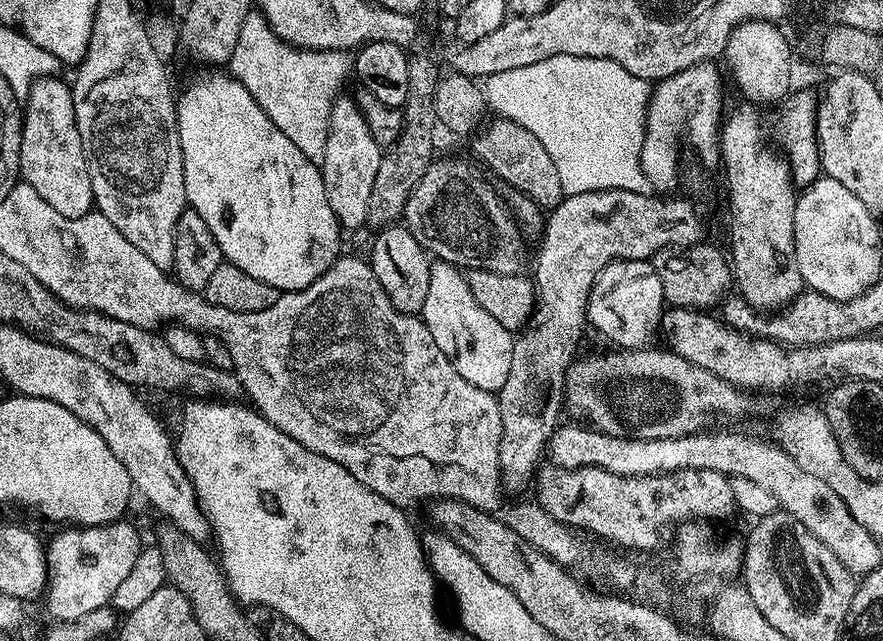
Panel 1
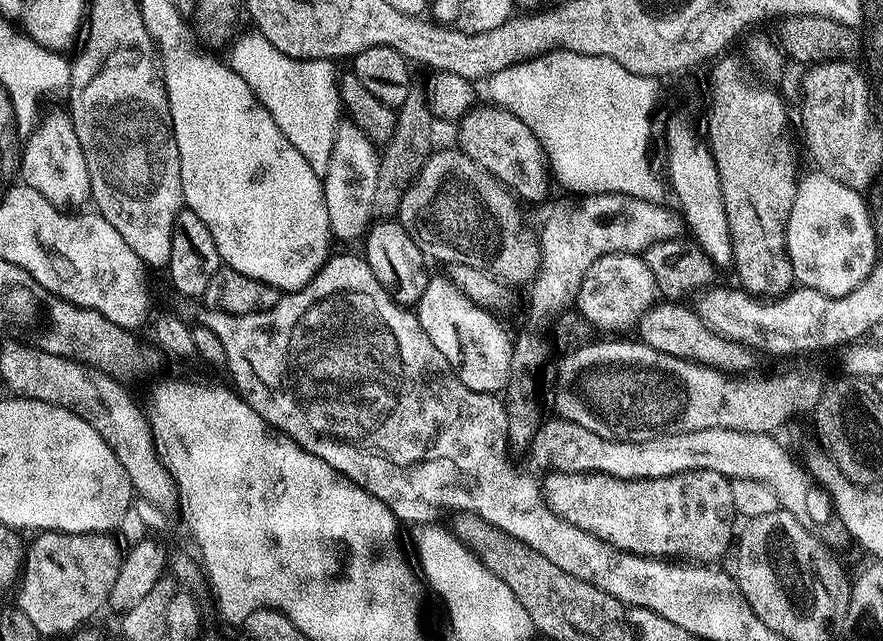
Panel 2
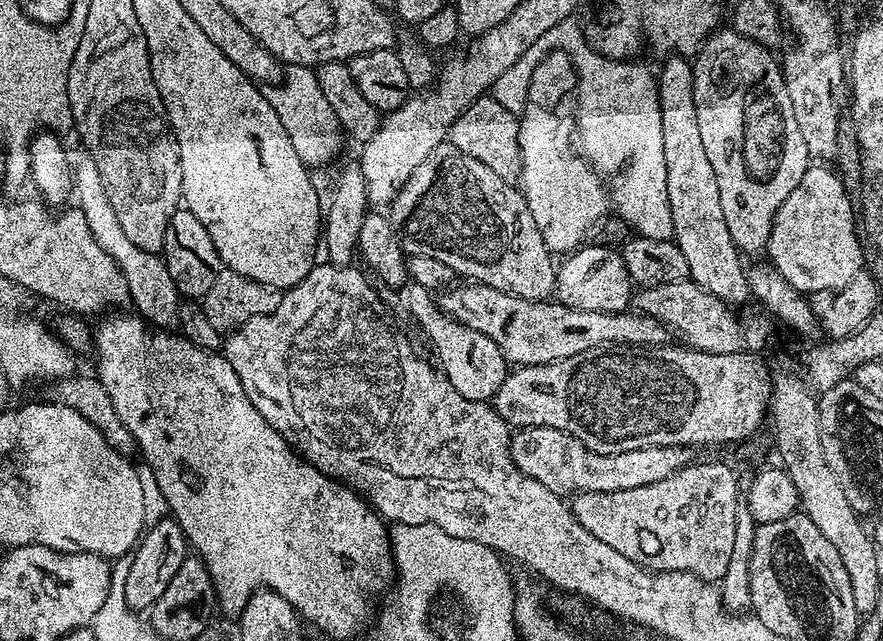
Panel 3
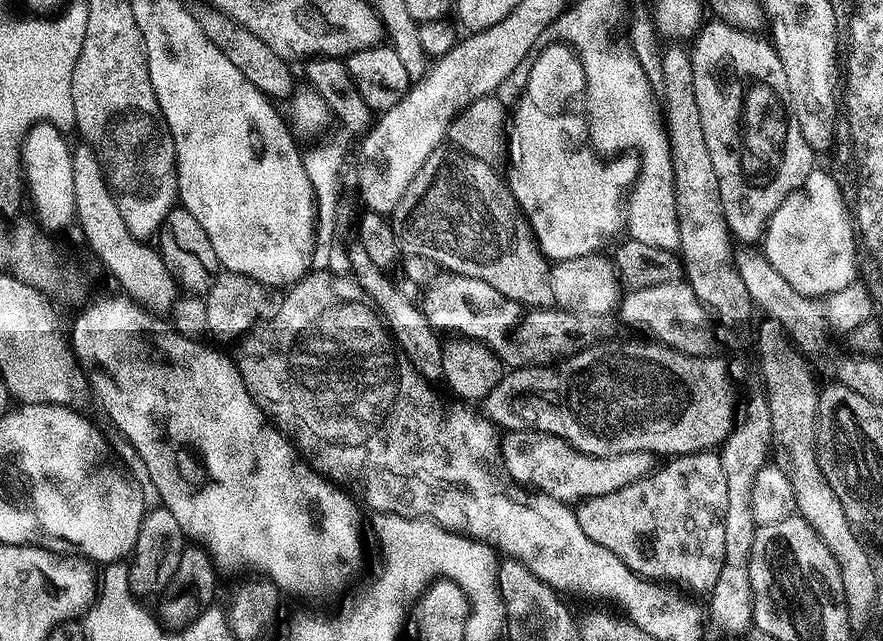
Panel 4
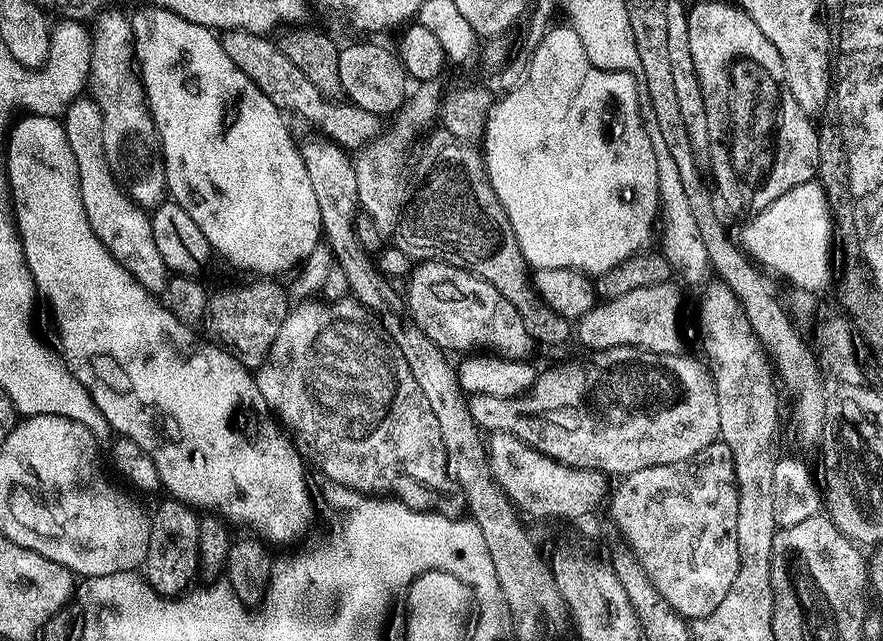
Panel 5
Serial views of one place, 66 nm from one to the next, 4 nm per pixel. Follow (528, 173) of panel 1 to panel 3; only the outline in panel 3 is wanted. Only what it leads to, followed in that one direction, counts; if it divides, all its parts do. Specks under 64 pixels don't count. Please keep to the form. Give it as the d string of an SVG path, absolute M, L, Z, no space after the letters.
M491 95L479 96L472 105L459 116L448 132L448 140L462 154L478 158L484 168L494 170L498 178L509 182L520 179L520 122L518 116L504 108Z

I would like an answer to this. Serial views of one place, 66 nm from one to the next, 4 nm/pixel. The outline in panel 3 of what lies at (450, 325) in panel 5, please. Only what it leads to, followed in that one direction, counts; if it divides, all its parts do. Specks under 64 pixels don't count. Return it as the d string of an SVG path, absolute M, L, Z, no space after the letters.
M464 282L461 288L456 287L449 287L444 292L445 296L439 297L439 307L453 320L478 330L486 340L493 340L512 366L549 364L609 346L658 348L667 345L670 340L668 327L654 317L634 310L574 310L559 302L537 302L502 294L502 290L475 282Z

